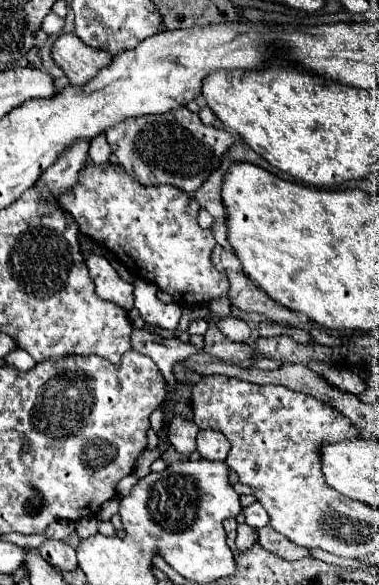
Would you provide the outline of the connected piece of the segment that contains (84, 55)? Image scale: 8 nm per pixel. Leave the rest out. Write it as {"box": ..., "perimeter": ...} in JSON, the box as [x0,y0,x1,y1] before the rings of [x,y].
{"box":[51,33,111,85],"perimeter":[[[61,33],[51,49],[51,59],[61,67],[65,77],[73,85],[83,85],[83,81],[89,81],[97,69],[109,65],[111,57],[107,51],[83,45],[75,33]]]}

